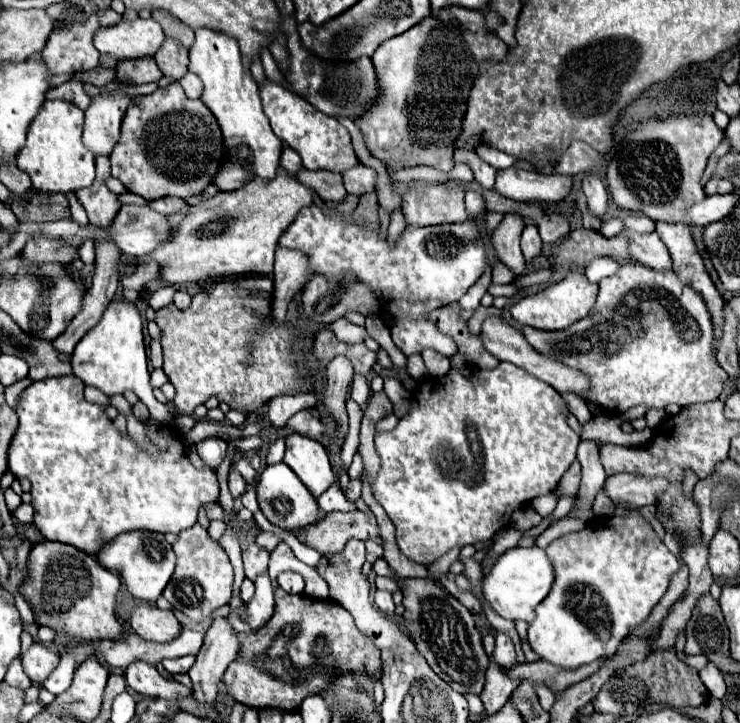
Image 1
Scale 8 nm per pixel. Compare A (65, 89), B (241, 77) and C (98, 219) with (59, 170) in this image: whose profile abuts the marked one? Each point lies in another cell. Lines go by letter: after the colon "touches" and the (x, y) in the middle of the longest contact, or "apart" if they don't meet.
A: touches (68, 101)
B: apart
C: touches (93, 179)

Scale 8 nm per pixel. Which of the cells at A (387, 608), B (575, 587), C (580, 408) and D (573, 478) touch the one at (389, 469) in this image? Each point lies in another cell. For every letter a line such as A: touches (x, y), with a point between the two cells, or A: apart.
A: apart
B: apart
C: touches (564, 402)
D: touches (563, 474)

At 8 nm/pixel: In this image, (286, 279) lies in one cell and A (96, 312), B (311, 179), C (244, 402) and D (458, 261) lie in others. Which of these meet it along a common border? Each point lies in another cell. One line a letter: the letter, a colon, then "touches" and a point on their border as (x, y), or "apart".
A: apart
B: apart
C: touches (272, 304)
D: touches (299, 250)

